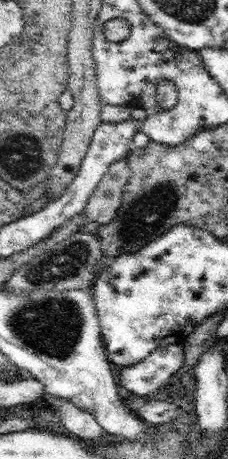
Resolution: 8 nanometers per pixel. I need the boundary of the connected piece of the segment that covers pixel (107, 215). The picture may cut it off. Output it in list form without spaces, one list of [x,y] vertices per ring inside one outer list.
[[[127,157],[118,159],[108,166],[108,170],[104,172],[102,180],[83,209],[86,220],[93,220],[103,225],[116,218],[121,205],[122,188],[128,184],[130,175],[131,168],[128,166]]]

